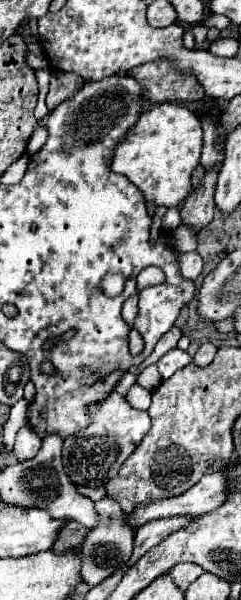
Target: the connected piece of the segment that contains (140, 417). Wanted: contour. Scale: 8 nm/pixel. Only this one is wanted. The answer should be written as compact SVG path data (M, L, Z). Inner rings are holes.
M112 392L108 398L98 402L98 406L90 404L88 410L90 424L64 440L62 462L66 474L74 484L96 488L106 486L108 480L112 480L118 474L118 468L150 430L150 416L148 412L130 406L130 402L118 392Z

